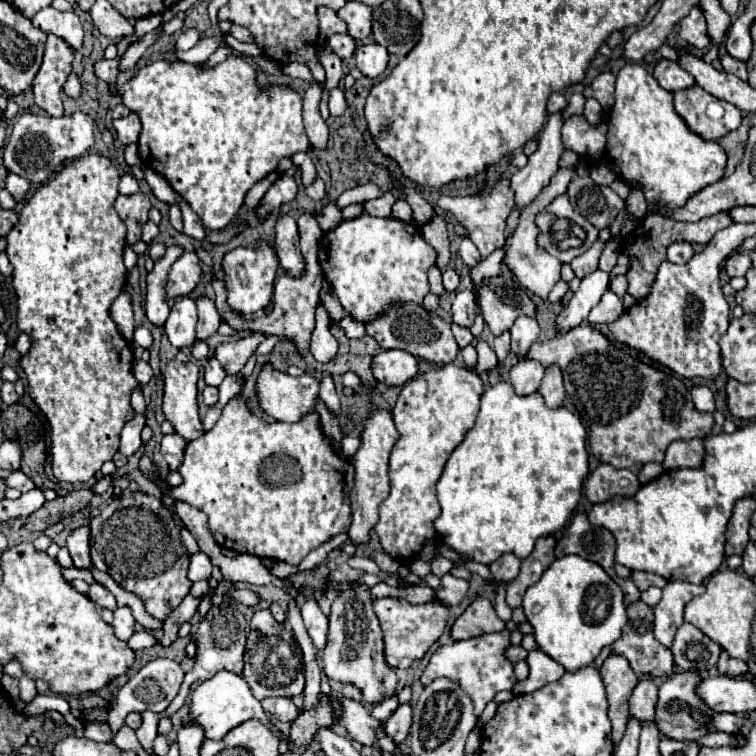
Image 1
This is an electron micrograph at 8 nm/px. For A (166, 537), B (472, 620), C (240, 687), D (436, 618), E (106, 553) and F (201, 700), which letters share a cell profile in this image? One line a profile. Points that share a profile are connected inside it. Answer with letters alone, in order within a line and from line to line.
A E
B
C F
D

